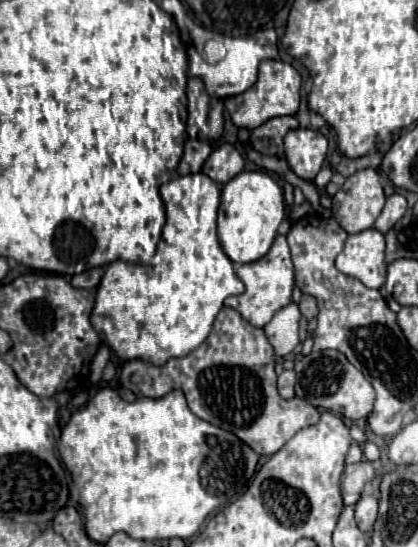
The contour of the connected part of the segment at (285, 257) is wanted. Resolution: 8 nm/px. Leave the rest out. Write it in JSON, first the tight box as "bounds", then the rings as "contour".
{"bounds":[225,236,295,328],"contour":[[[277,236],[271,250],[261,260],[239,266],[237,276],[245,284],[245,292],[239,296],[229,296],[225,300],[225,304],[235,308],[249,324],[259,326],[259,328],[265,326],[275,316],[275,312],[279,312],[281,308],[285,308],[291,302],[291,292],[295,286],[293,284],[291,254],[289,254],[289,246],[287,246],[285,236]]]}

